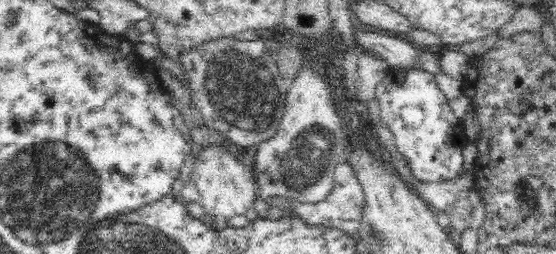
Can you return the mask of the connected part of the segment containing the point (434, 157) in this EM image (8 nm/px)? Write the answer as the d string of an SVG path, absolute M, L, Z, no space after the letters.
M419 68L411 70L391 69L377 85L376 99L380 105L381 120L393 133L396 149L409 164L413 181L445 183L445 181L457 179L465 173L464 159L461 153L469 140L464 134L464 122L453 113L445 94L439 90L432 73Z

